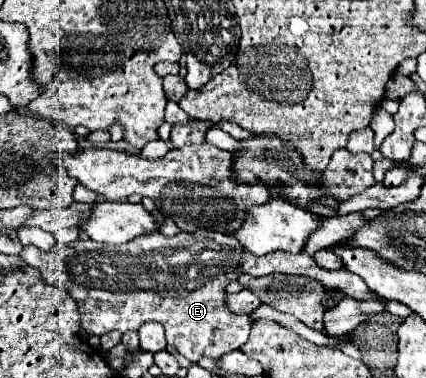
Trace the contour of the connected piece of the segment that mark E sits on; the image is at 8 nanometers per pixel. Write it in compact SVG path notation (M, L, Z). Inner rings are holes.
M210 230L192 234L180 232L172 238L152 232L120 246L92 240L78 240L70 246L56 244L48 252L38 250L36 246L24 246L20 260L26 266L36 268L44 284L68 290L82 312L80 326L90 334L102 336L108 330L138 330L144 322L154 320L166 328L168 344L192 362L198 362L200 356L216 360L248 340L252 318L234 314L226 306L226 286L240 274L266 276L280 272L306 276L320 282L324 288L340 288L346 296L356 300L374 296L360 276L348 270L330 272L318 268L306 252L254 256L234 236Z

